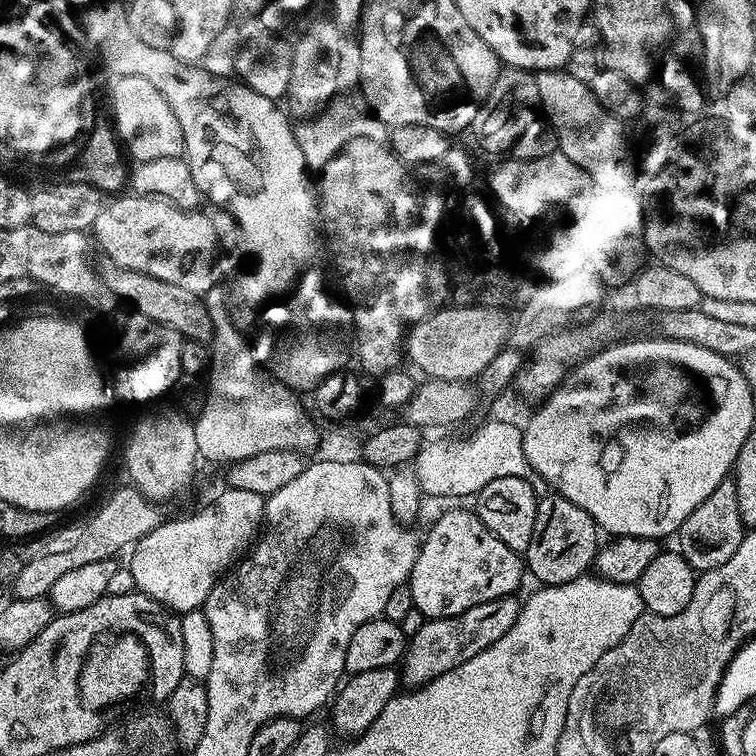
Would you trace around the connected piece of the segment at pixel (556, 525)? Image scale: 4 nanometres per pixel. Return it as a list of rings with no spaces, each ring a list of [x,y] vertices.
[[[559,494],[539,497],[534,514],[534,534],[530,534],[530,546],[526,553],[526,568],[540,579],[544,586],[568,584],[585,575],[593,567],[598,543],[598,529],[594,518],[582,510],[582,506],[574,506],[570,498]]]

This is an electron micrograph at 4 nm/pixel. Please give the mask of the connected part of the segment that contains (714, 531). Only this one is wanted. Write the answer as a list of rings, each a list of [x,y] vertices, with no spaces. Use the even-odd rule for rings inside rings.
[[[729,478],[721,482],[718,490],[682,522],[678,533],[678,551],[686,558],[686,562],[692,567],[693,572],[709,572],[714,570],[714,566],[722,566],[722,562],[727,562],[734,555],[734,550],[742,542],[746,534],[742,514],[738,514],[738,498],[736,497],[735,479]]]

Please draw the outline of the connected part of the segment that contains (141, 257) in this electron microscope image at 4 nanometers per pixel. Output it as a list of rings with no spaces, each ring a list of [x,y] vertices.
[[[131,194],[121,195],[101,207],[94,229],[94,244],[101,248],[109,256],[111,263],[117,268],[134,270],[142,274],[150,274],[150,278],[158,278],[162,282],[174,282],[174,286],[182,286],[182,290],[190,290],[197,294],[206,294],[211,288],[217,287],[216,280],[216,252],[218,245],[212,217],[204,210],[185,210],[176,207],[175,204],[153,198]]]

